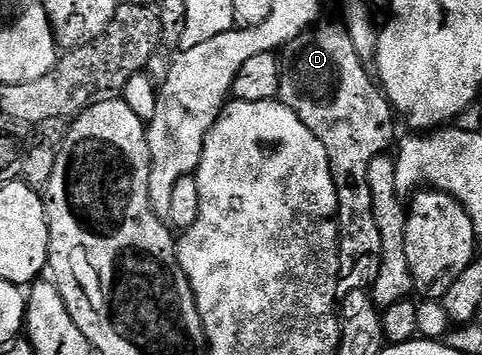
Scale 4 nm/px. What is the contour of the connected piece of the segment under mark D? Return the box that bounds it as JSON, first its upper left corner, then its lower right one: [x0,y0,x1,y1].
[278,24,397,284]

